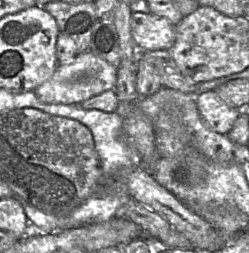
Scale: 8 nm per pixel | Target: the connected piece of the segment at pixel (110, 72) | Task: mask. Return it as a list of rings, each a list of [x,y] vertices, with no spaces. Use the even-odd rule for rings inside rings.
[[[89,51],[77,54],[69,63],[57,66],[53,75],[33,92],[43,103],[81,104],[82,102],[114,89],[118,68]]]

